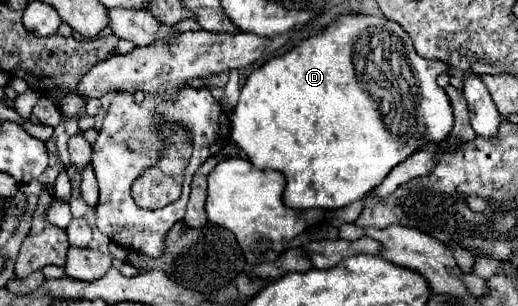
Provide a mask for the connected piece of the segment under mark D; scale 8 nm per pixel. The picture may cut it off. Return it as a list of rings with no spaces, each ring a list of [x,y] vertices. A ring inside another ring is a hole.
[[[341,16],[341,18],[337,18],[337,22],[327,26],[321,34],[317,34],[309,40],[303,40],[297,48],[289,50],[285,56],[269,60],[267,64],[263,64],[259,70],[255,70],[247,78],[247,82],[241,90],[241,98],[239,98],[239,102],[233,110],[233,116],[231,116],[231,140],[247,154],[247,158],[253,166],[271,168],[285,176],[285,182],[287,182],[285,192],[283,192],[285,206],[295,208],[295,210],[342,208],[351,202],[361,200],[367,192],[377,188],[395,166],[399,166],[403,160],[413,156],[425,144],[441,142],[449,136],[449,132],[453,128],[453,108],[451,108],[451,102],[449,102],[445,90],[439,88],[435,82],[437,76],[447,70],[449,70],[449,66],[443,62],[425,60],[425,58],[417,56],[411,40],[409,40],[409,34],[403,32],[401,26],[393,24],[391,20],[385,20],[383,16]]]

